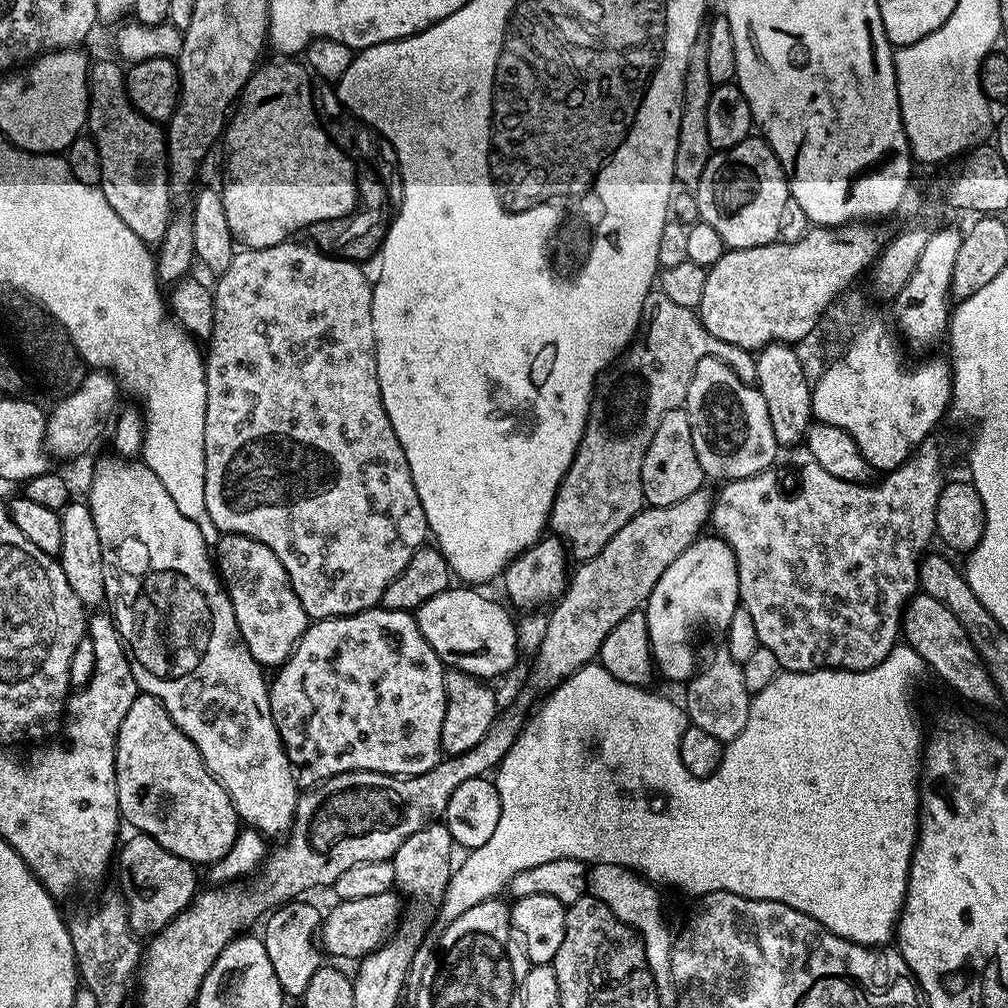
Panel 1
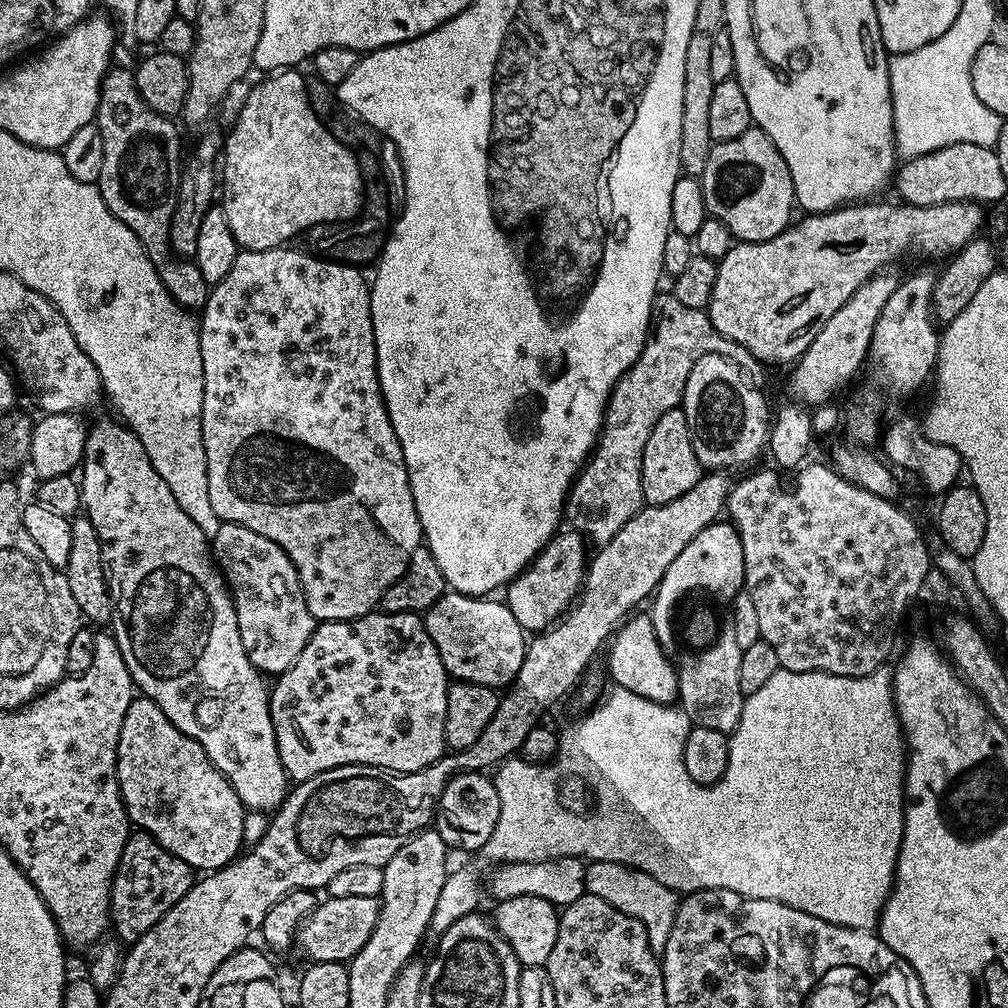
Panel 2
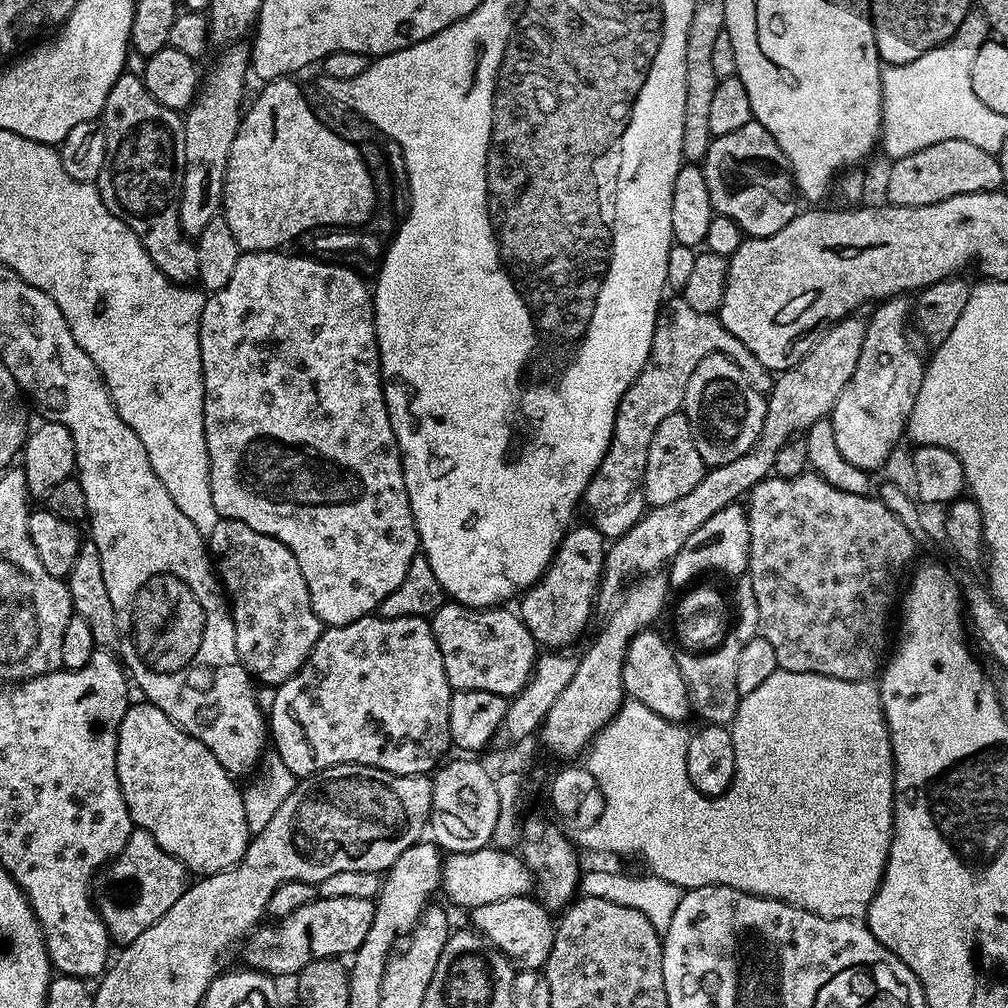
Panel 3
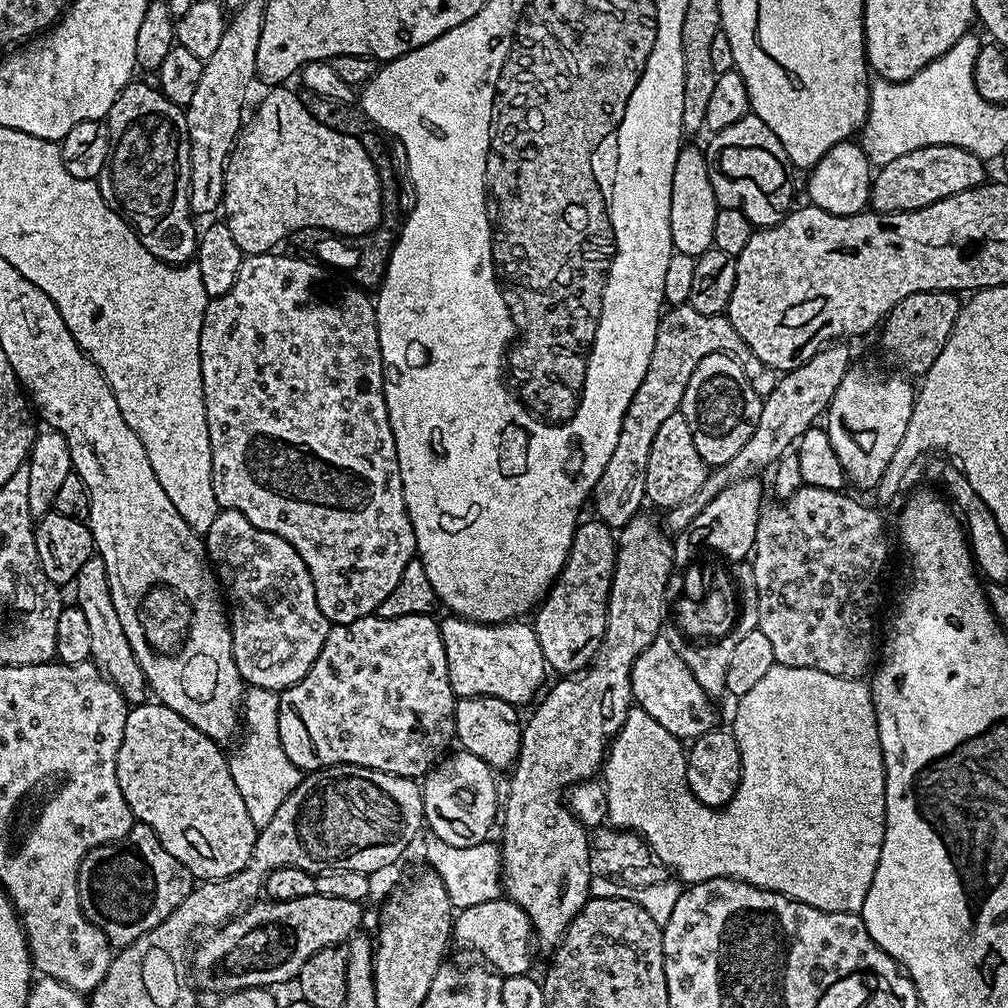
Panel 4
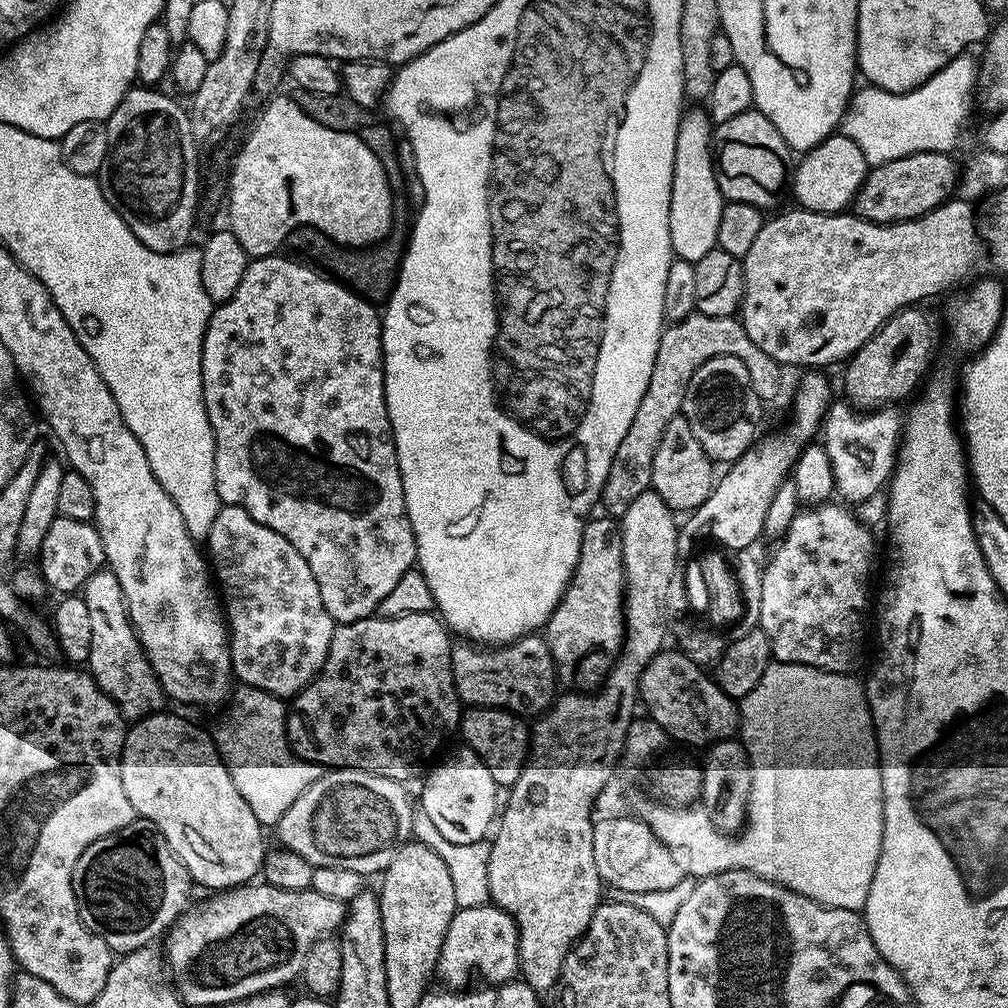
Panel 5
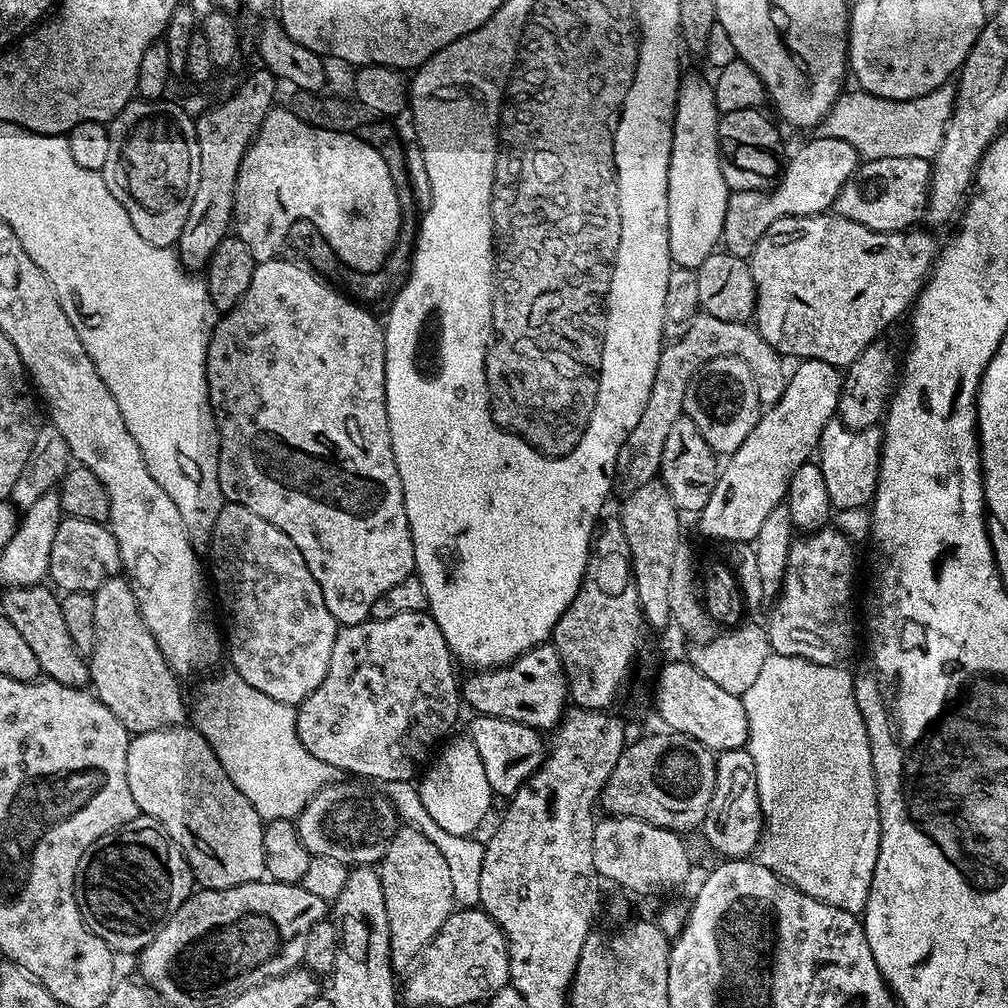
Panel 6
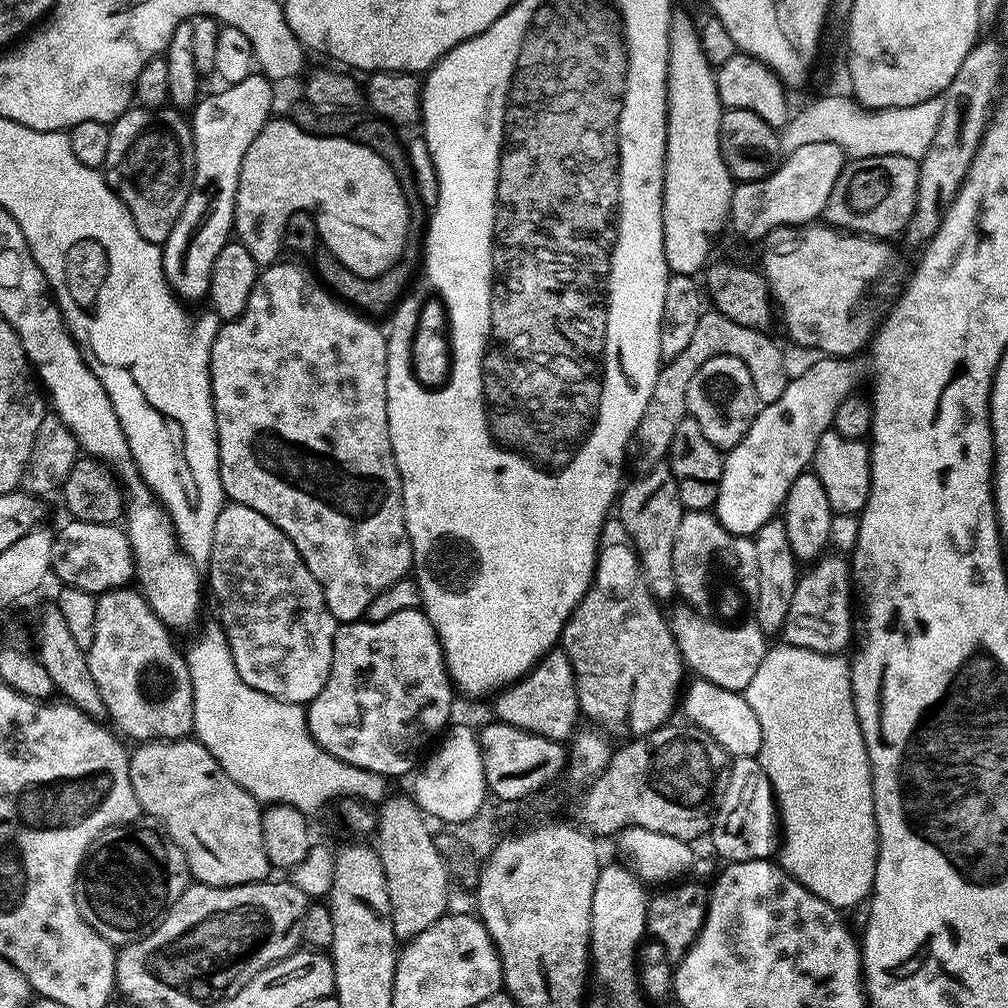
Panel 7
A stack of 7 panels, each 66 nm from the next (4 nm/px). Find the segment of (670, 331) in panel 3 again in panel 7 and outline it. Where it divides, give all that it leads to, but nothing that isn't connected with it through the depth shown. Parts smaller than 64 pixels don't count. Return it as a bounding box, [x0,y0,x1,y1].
[626,310,790,474]

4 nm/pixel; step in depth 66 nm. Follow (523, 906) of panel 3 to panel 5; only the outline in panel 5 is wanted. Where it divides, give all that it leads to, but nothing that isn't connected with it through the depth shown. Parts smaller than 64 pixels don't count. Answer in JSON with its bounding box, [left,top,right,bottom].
[435,902,520,990]

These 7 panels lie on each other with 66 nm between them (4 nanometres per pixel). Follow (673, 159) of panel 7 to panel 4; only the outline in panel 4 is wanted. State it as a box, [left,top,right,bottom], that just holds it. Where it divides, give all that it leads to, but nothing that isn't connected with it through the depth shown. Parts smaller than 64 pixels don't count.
[670,147,718,257]

